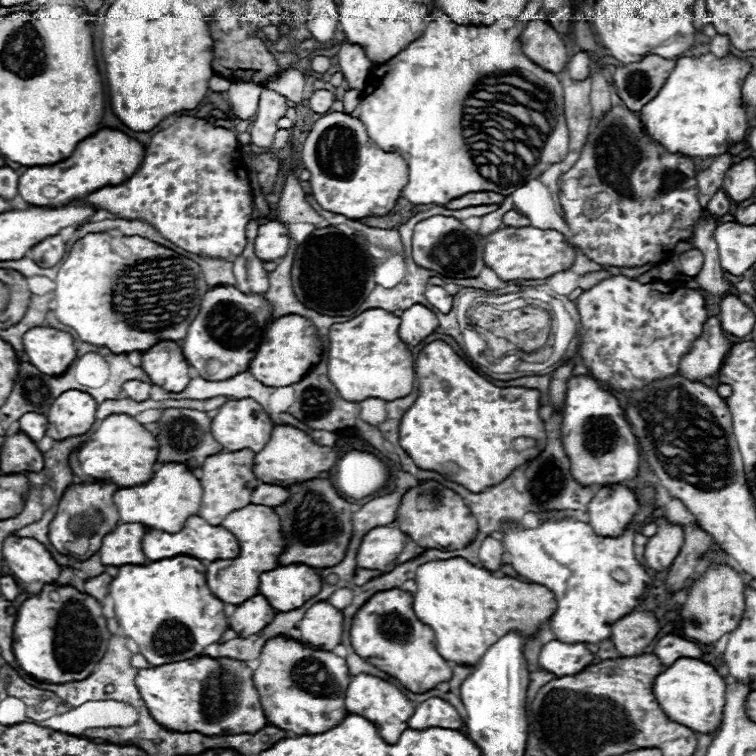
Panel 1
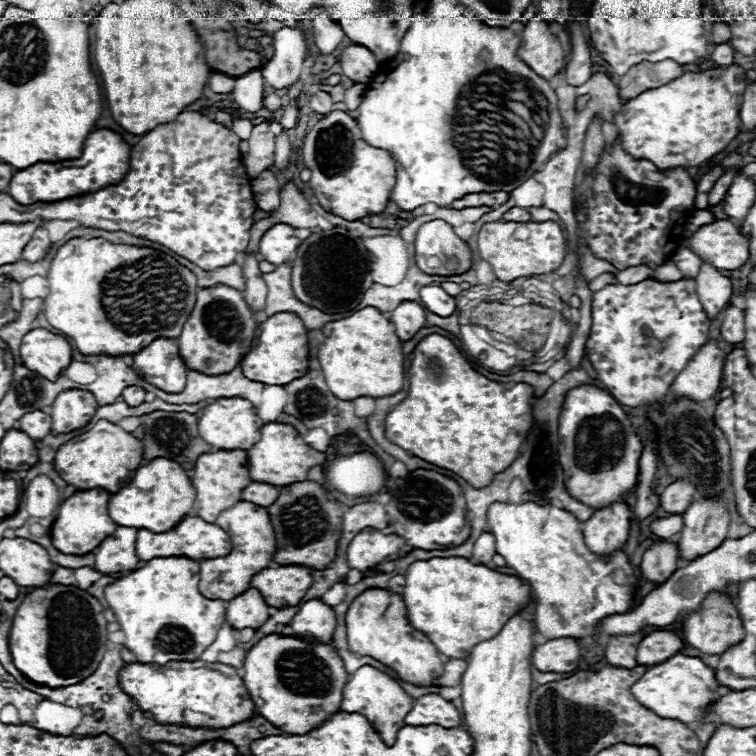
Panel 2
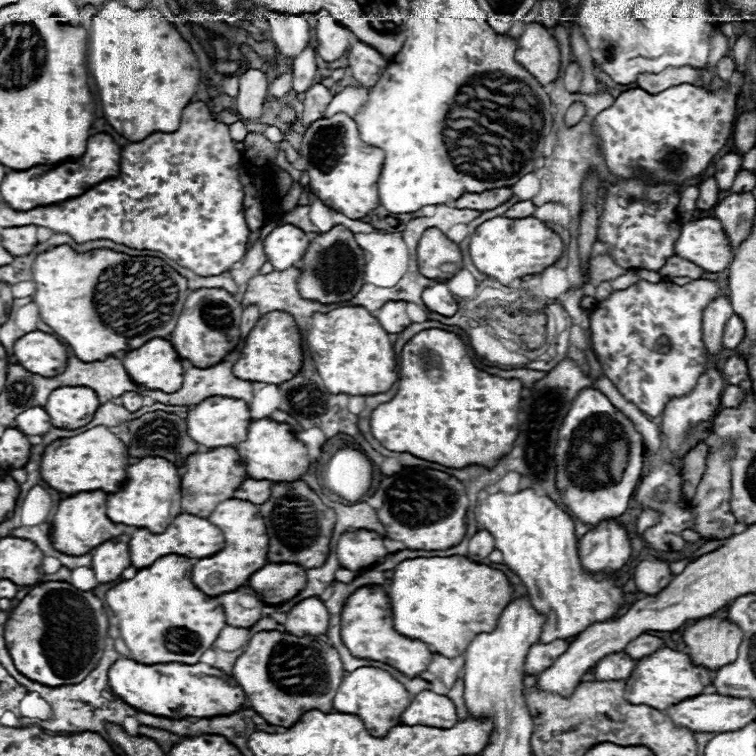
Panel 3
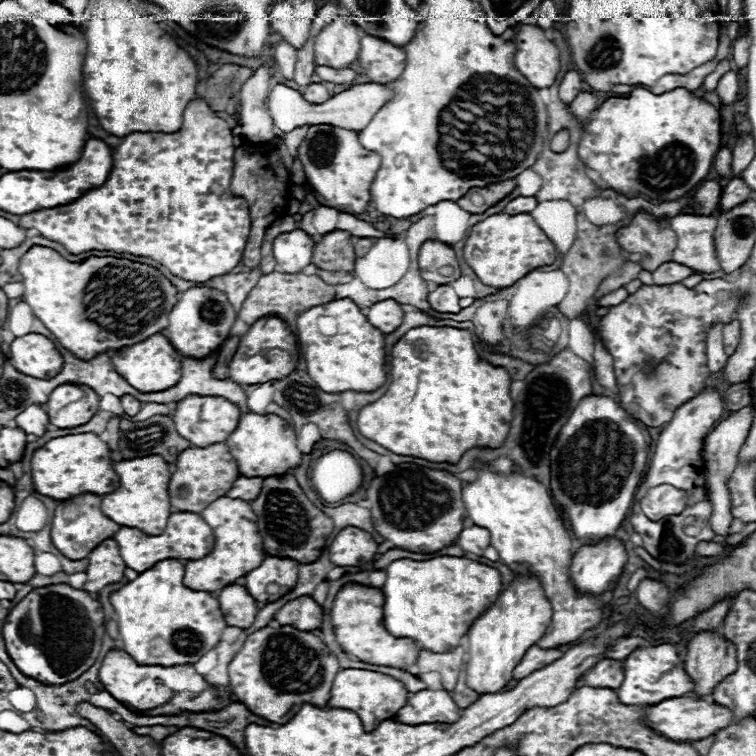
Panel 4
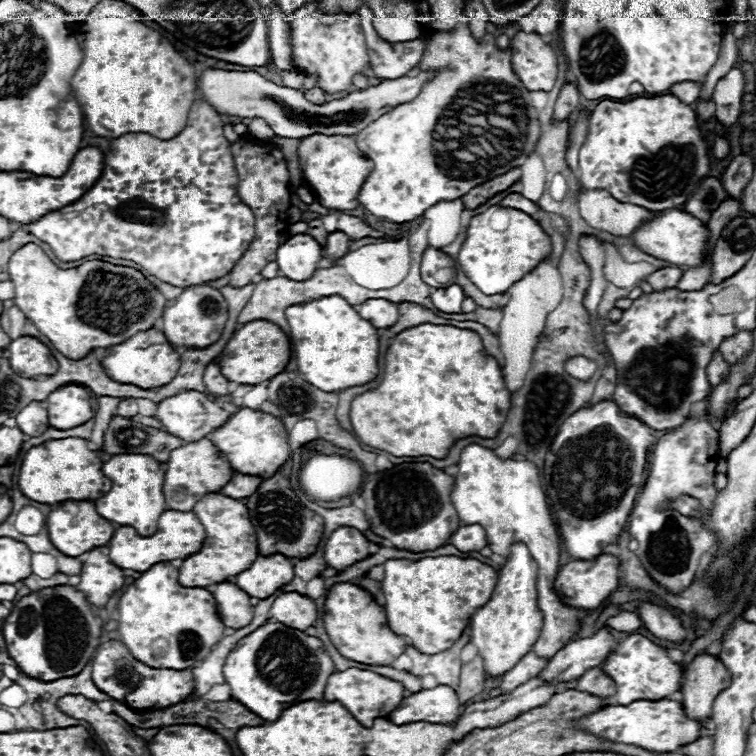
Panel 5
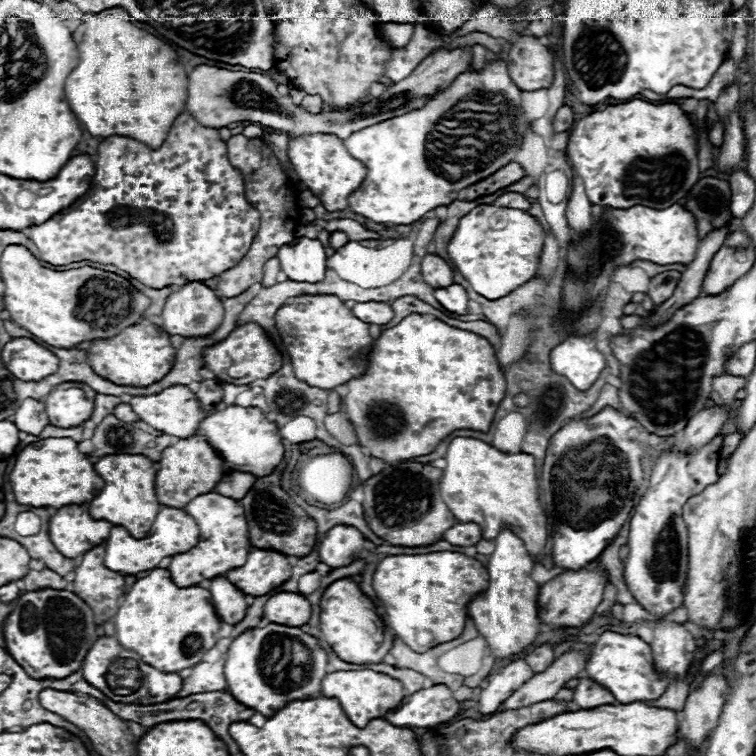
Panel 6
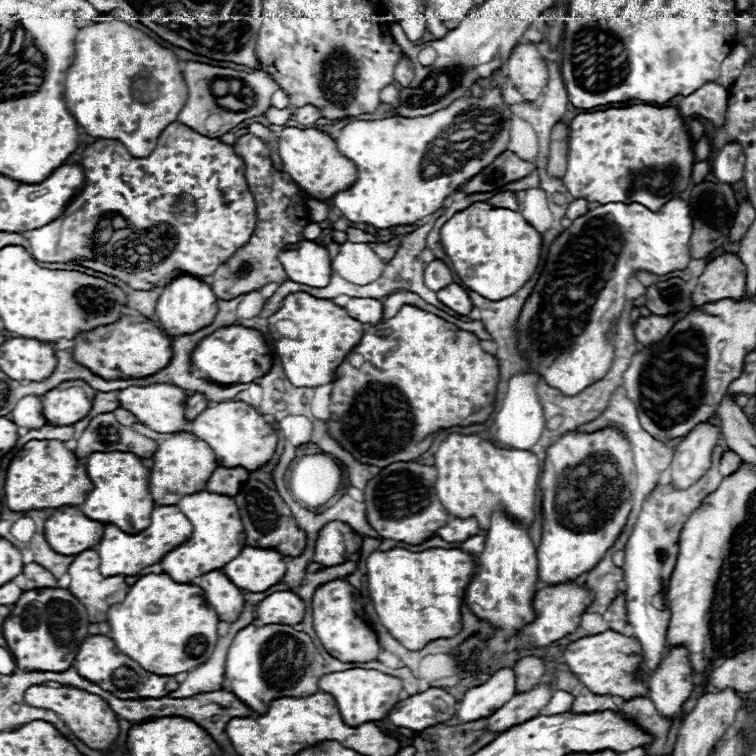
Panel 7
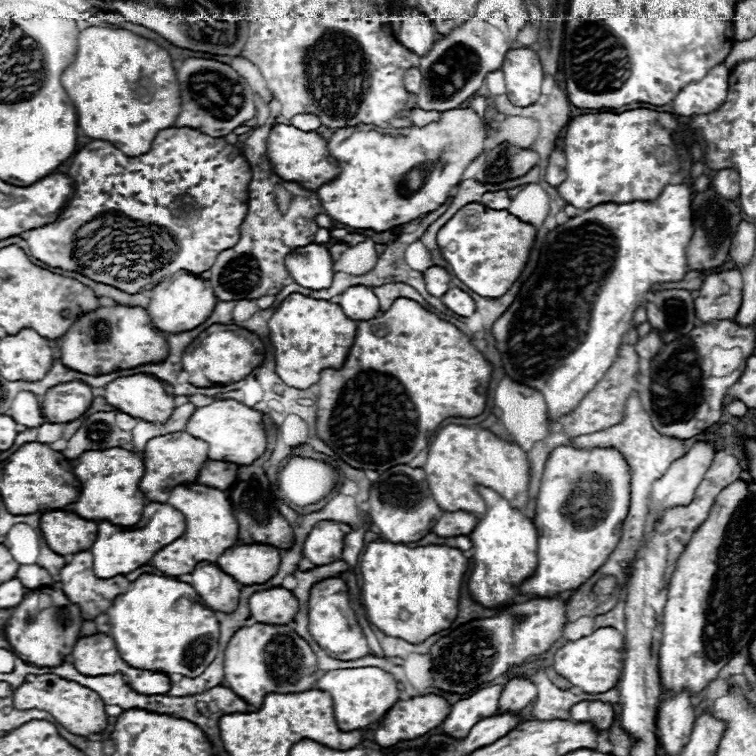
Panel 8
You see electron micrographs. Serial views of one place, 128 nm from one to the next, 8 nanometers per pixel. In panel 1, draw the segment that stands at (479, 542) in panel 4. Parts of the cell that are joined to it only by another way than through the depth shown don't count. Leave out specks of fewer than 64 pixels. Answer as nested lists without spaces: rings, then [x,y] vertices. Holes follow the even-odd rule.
[[[486,538],[480,546],[480,552],[478,552],[478,560],[480,560],[480,566],[486,568],[486,570],[498,570],[502,564],[500,564],[500,558],[502,558],[504,550],[502,550],[502,542],[496,540],[496,538]]]

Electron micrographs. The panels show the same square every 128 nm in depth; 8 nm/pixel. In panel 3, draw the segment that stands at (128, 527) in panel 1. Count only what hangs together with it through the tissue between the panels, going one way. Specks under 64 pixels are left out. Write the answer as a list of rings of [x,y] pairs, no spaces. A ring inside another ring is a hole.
[[[120,534],[100,546],[96,546],[92,554],[92,570],[98,584],[106,584],[118,580],[122,570],[130,566],[130,552],[128,552],[128,534]]]

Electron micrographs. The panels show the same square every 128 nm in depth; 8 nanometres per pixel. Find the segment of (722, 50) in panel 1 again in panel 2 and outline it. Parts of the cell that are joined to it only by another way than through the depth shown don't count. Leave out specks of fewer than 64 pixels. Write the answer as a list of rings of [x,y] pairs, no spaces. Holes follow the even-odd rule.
[[[716,44],[716,48],[712,50],[712,56],[710,56],[710,58],[712,58],[720,68],[726,68],[726,66],[732,64],[732,54],[734,54],[734,50],[732,50],[730,44]]]

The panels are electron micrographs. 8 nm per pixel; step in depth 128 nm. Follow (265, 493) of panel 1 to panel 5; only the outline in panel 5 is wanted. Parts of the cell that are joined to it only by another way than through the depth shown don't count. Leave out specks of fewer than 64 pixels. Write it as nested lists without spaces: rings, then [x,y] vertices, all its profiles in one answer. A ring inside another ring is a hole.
[[[234,472],[232,480],[220,490],[224,496],[230,496],[234,500],[240,500],[240,498],[246,498],[248,494],[254,494],[256,488],[260,486],[260,478],[258,476],[248,476],[248,474],[240,474],[240,472]]]

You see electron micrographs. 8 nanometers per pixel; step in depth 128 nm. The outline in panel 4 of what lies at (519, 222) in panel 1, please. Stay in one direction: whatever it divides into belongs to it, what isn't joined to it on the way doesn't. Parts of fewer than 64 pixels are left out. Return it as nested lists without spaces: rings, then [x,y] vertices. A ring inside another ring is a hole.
[[[518,196],[518,198],[514,198],[514,200],[508,202],[508,206],[504,208],[504,212],[506,212],[506,214],[522,214],[522,212],[532,212],[536,206],[538,206],[536,198]]]

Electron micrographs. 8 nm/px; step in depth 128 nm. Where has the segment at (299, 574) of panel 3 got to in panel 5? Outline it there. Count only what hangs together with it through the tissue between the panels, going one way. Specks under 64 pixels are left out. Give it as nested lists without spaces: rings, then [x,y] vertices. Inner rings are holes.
[[[284,554],[258,556],[250,568],[236,574],[236,586],[254,598],[268,598],[294,578],[294,566]]]

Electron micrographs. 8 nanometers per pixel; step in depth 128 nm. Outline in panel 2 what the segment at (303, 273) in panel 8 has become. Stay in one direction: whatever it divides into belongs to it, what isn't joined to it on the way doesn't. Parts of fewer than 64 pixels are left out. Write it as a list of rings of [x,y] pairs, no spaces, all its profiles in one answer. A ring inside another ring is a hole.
[[[276,224],[260,240],[260,256],[274,266],[288,262],[298,250],[300,240],[294,236],[292,226]]]

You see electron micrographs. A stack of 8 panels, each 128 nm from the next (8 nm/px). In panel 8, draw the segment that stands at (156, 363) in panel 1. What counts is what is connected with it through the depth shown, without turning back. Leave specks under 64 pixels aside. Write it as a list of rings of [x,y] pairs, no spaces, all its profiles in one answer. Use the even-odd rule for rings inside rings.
[[[98,306],[68,328],[68,332],[56,338],[60,360],[70,370],[82,374],[108,374],[116,368],[136,368],[148,362],[160,362],[168,356],[166,338],[152,326],[152,320],[144,308],[138,306]]]

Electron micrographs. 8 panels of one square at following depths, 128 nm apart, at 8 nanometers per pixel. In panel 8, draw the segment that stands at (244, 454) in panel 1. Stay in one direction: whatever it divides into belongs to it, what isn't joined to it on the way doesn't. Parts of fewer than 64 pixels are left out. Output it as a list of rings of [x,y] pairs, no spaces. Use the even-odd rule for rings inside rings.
[[[186,432],[164,434],[152,438],[146,444],[142,460],[144,460],[144,478],[140,480],[140,490],[150,502],[166,502],[174,486],[196,482],[202,464],[208,460],[208,444]]]

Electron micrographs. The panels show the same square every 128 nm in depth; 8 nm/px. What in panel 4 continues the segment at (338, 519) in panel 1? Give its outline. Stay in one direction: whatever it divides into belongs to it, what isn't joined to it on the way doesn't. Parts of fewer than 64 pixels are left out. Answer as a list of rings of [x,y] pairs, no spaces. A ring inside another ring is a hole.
[[[286,472],[280,476],[264,478],[262,492],[256,500],[250,502],[250,506],[256,514],[256,522],[262,534],[262,546],[268,556],[292,558],[302,564],[310,564],[322,554],[324,542],[332,532],[332,518],[314,508],[292,474]]]

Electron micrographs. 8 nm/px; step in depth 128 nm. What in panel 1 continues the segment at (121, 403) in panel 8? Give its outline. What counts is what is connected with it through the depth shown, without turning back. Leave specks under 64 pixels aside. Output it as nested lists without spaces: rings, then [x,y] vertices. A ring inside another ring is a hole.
[[[252,398],[228,400],[224,406],[218,408],[218,414],[212,418],[212,426],[210,426],[216,442],[220,442],[220,446],[230,452],[244,450],[244,448],[250,448],[252,452],[260,452],[268,444],[272,428],[274,428],[274,422],[268,418],[262,406]]]

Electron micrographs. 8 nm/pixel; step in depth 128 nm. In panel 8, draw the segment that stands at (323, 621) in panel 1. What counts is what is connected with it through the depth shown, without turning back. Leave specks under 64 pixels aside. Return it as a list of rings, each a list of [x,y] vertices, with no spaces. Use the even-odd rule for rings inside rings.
[[[286,588],[260,590],[248,600],[250,620],[262,624],[288,624],[298,612],[296,596]]]

